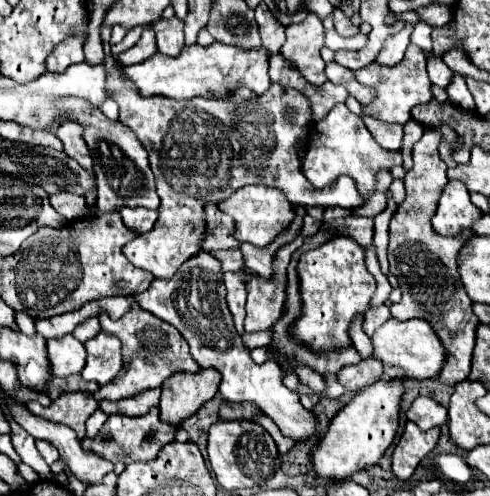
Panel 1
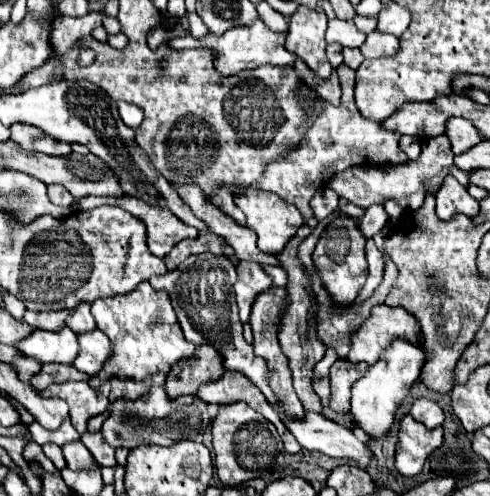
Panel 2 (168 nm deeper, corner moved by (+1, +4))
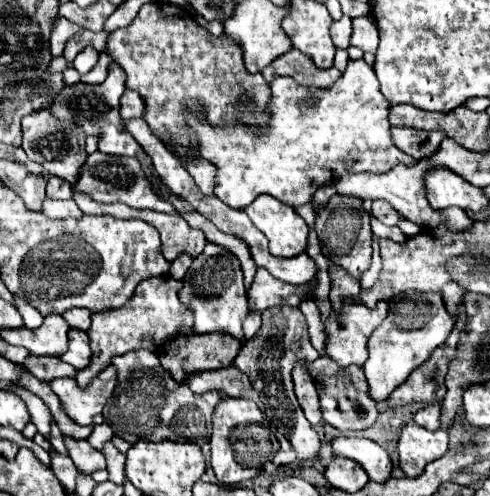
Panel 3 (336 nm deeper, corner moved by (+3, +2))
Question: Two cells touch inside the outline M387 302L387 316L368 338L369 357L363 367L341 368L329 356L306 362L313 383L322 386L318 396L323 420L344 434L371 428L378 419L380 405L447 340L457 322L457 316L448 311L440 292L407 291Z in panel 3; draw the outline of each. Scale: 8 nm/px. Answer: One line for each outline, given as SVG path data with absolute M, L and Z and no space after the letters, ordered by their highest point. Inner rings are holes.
M407 291L387 302L388 314L370 334L369 357L363 364L370 397L380 405L447 340L457 322L457 316L448 311L440 292Z
M319 356L314 362L306 363L308 374L312 377L313 383L317 382L322 386L318 390L318 396L320 411L322 411L325 422L344 434L367 430L376 423L381 406L370 397L369 385L363 367L350 365L347 368L341 368L329 356Z

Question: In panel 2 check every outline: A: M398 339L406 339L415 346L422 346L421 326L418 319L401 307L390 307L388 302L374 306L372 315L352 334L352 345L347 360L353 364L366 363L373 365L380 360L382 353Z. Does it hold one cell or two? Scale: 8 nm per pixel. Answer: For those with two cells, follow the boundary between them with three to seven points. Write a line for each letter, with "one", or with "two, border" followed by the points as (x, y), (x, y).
A: one

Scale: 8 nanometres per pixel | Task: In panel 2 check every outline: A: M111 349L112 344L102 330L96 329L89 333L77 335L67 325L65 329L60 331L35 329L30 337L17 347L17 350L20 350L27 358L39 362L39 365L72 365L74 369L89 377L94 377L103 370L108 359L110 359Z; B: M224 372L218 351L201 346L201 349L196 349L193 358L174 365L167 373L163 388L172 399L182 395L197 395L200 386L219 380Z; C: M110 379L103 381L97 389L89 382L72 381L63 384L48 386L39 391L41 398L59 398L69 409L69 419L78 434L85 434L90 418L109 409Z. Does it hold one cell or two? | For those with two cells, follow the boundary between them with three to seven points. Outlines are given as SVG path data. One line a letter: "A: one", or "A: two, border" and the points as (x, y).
A: two, border (77, 335), (79, 349), (72, 364)
B: one
C: one

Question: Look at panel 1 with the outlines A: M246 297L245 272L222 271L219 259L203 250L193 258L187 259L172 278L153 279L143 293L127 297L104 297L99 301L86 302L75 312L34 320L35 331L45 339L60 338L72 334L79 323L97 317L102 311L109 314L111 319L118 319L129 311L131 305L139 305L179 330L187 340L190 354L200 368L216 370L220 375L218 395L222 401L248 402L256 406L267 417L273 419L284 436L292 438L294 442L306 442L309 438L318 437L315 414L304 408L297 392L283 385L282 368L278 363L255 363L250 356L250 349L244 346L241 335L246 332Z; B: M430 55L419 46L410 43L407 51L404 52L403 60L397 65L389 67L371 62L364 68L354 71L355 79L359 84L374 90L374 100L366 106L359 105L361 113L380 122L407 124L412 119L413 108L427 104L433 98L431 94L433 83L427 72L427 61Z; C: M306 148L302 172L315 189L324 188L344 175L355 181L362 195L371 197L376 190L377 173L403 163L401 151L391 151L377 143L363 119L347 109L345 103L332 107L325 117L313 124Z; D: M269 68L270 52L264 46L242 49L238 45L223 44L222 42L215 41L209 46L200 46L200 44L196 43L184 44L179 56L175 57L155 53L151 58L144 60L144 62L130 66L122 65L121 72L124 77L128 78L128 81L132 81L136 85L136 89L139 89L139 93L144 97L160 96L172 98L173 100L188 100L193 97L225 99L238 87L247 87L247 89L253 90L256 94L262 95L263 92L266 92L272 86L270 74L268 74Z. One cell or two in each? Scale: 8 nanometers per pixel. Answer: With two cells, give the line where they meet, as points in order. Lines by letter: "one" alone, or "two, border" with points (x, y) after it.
A: two, border (224, 272), (222, 274), (222, 281), (226, 290), (227, 308), (235, 329), (240, 335)
B: one
C: one
D: one

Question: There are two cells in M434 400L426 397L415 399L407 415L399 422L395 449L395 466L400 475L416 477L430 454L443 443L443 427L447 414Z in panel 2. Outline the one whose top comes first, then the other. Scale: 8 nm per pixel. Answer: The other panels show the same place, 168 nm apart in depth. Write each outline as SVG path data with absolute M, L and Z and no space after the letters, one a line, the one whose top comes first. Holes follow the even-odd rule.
M426 397L415 399L410 408L410 417L422 423L428 429L436 428L445 422L447 414L434 400Z
M410 414L399 422L395 449L395 466L400 475L416 477L430 454L443 443L443 427L433 429L423 426Z

